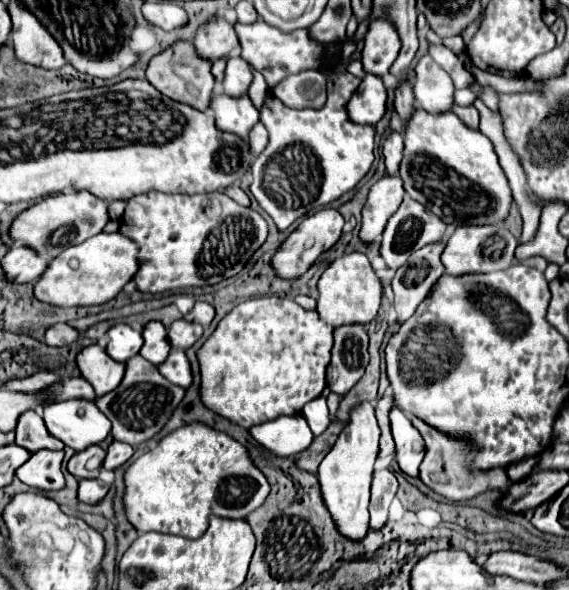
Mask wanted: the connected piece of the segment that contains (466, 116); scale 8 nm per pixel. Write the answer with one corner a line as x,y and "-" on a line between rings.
454,106
452,108
454,112
456,112
456,116
468,126
468,128
472,128
472,130
476,130
478,128
478,112
476,112
476,108
474,106
466,106
466,108
460,108
460,106

